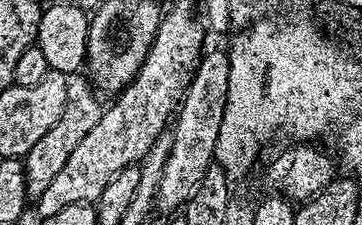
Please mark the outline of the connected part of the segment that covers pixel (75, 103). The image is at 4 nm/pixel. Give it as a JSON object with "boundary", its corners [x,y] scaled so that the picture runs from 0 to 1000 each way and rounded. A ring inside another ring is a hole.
{"boundary":[[[204,338],[188,360],[188,444],[177,462],[177,498],[166,498],[166,533],[110,604],[102,640],[88,640],[88,658],[75,676],[66,707],[72,742],[72,871],[75,884],[102,889],[122,871],[122,849],[133,840],[133,818],[144,818],[144,796],[166,769],[166,747],[188,716],[188,693],[199,693],[210,640],[254,587],[265,533],[276,533],[287,484],[285,458],[271,458],[273,422],[257,378],[235,342]],[[229,347],[229,351],[227,351]]]}

